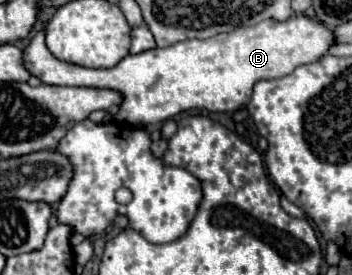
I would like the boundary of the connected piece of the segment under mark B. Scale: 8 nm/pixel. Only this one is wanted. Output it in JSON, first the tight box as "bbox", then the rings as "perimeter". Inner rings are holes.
{"bbox":[25,16,333,124],"perimeter":[[[293,16],[287,22],[275,22],[275,20],[263,20],[261,24],[249,26],[249,28],[237,28],[237,32],[229,34],[217,34],[207,40],[183,40],[167,48],[153,48],[141,54],[129,54],[125,56],[117,66],[113,68],[81,68],[75,64],[67,64],[57,60],[49,48],[45,46],[45,30],[41,30],[31,44],[25,48],[25,66],[31,74],[41,78],[45,84],[59,84],[59,86],[91,86],[91,88],[107,88],[115,90],[123,96],[119,104],[119,112],[115,114],[115,120],[129,122],[129,124],[157,124],[173,118],[175,114],[191,108],[205,108],[211,112],[223,112],[223,110],[239,110],[251,100],[251,92],[255,82],[259,80],[271,80],[281,78],[293,72],[301,64],[311,64],[313,60],[319,60],[327,48],[333,44],[331,30],[321,24],[315,18],[307,16]]]}

